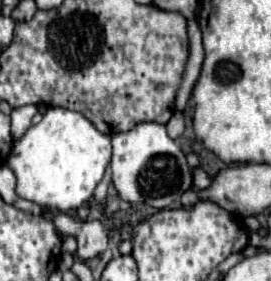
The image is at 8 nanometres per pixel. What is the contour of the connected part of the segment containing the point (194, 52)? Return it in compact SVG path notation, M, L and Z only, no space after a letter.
M191 19L187 23L187 29L189 29L189 59L187 59L187 65L185 65L183 81L181 81L181 85L177 89L177 97L175 97L175 109L177 111L185 109L185 103L191 95L193 85L199 79L199 71L201 71L201 65L203 65L203 43L201 43L199 25Z

